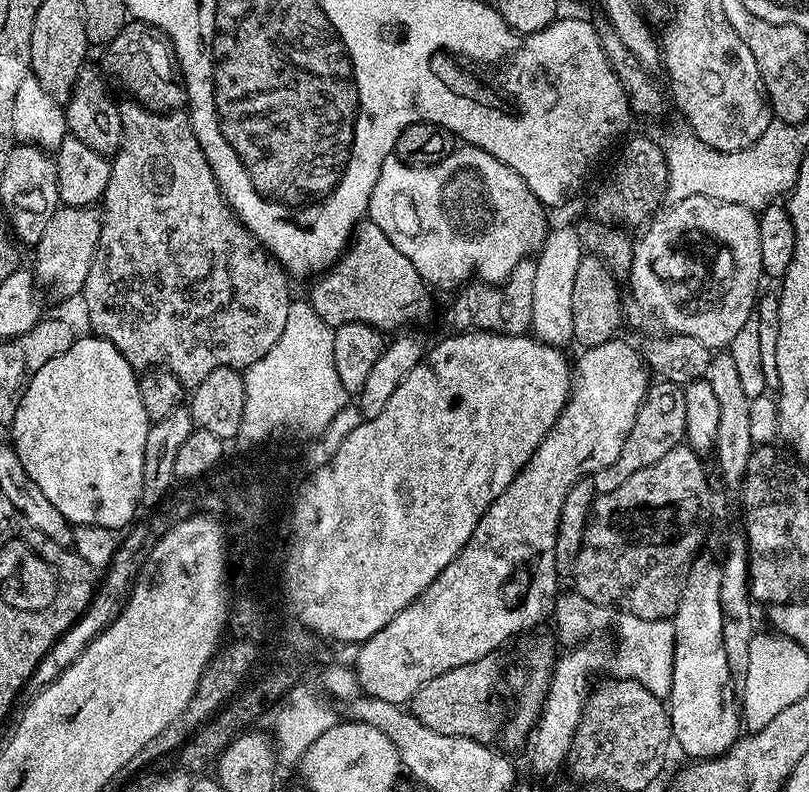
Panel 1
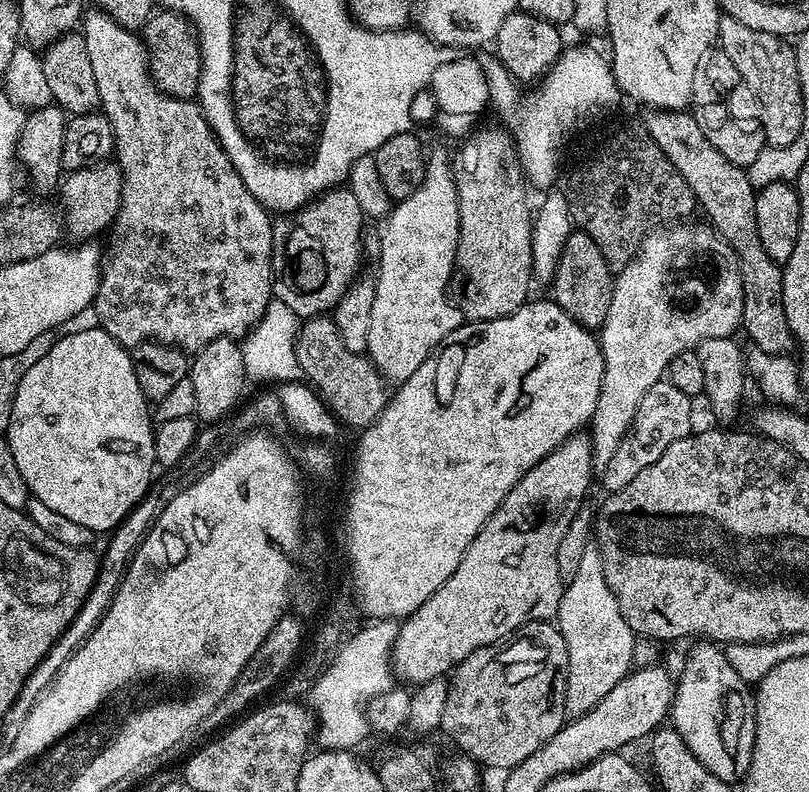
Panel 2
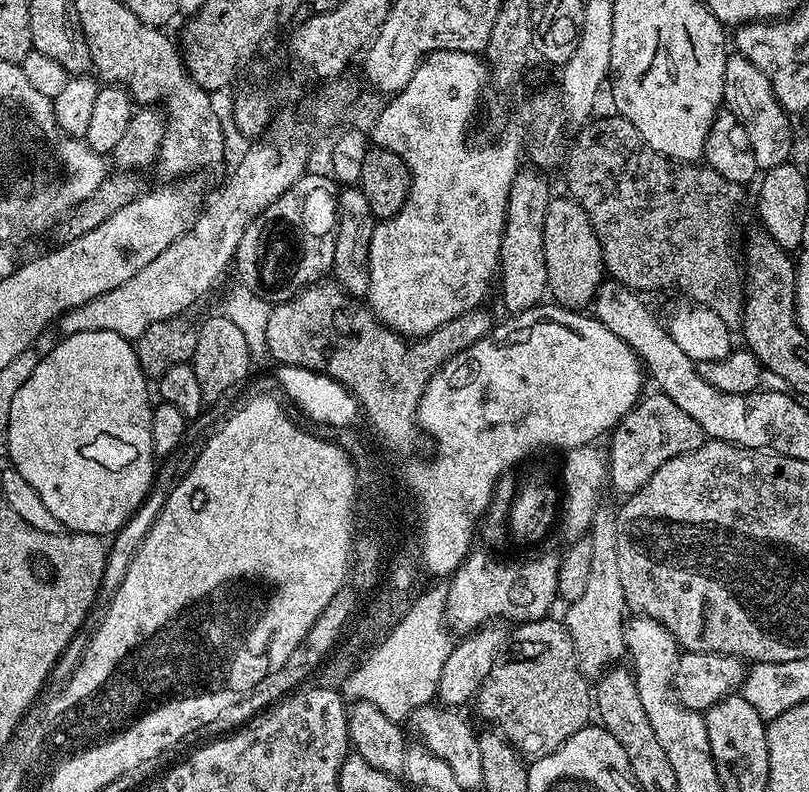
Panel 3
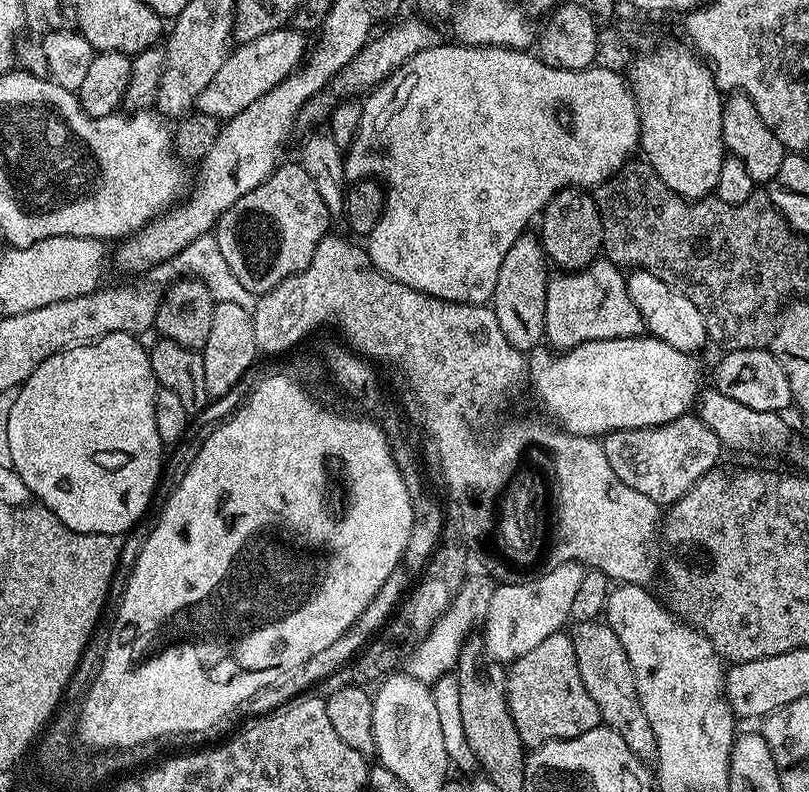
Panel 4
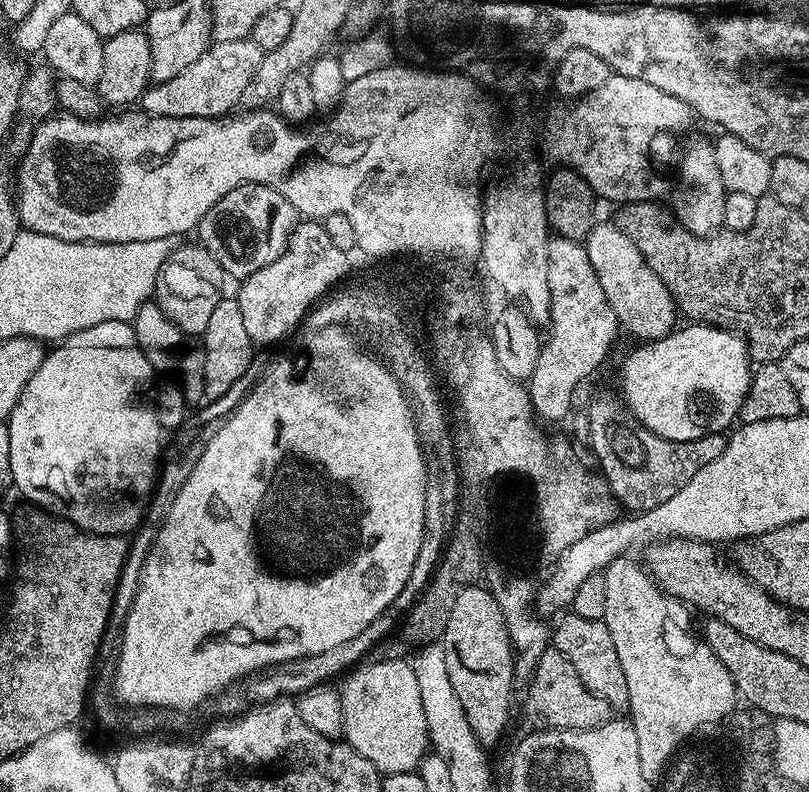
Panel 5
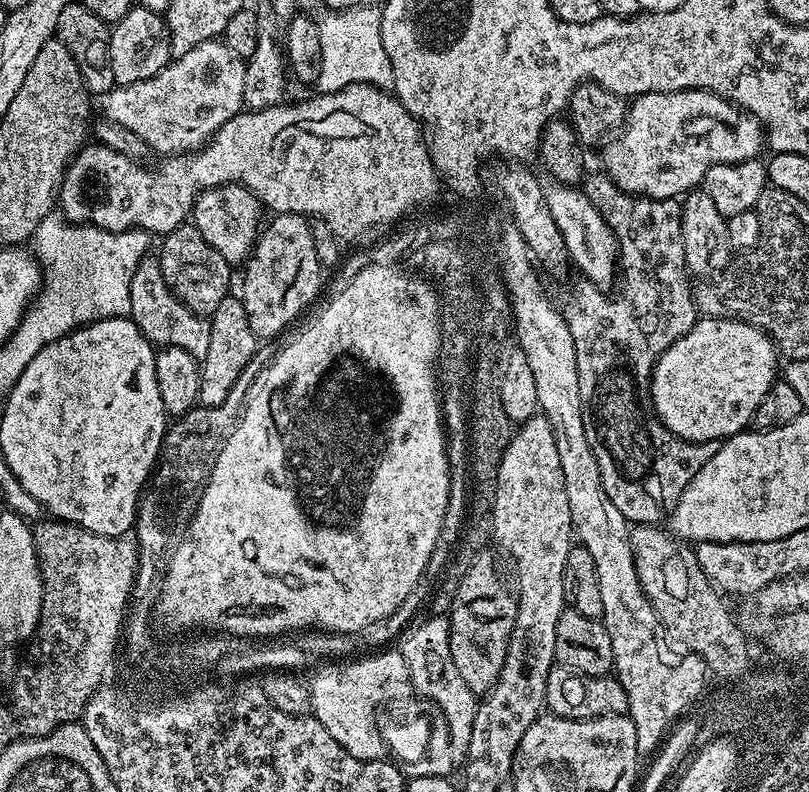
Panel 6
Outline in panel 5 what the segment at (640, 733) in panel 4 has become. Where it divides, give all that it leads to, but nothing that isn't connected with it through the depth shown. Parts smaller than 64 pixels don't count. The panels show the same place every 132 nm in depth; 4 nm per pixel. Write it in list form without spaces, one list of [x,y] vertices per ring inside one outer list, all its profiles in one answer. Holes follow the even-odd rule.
[[[571,611],[564,615],[559,617],[561,620],[551,629],[551,647],[559,650],[568,659],[570,666],[574,666],[578,678],[582,678],[582,686],[586,686],[588,692],[598,694],[598,698],[606,698],[614,710],[627,709],[630,690],[626,687],[626,674],[622,671],[622,662],[618,662],[618,650],[608,627],[603,620],[578,618],[578,614]]]

